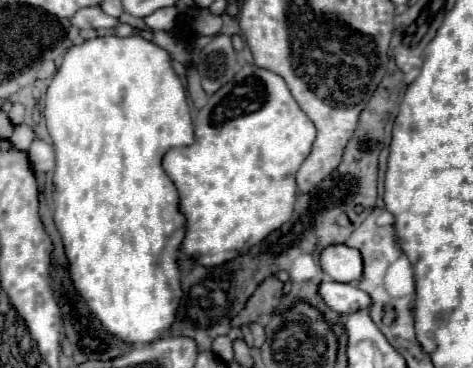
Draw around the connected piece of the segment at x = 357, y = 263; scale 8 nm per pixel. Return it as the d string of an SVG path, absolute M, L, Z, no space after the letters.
M345 244L329 246L321 254L321 268L333 282L359 282L363 276L363 260L355 248Z

